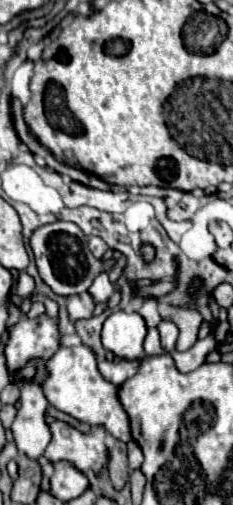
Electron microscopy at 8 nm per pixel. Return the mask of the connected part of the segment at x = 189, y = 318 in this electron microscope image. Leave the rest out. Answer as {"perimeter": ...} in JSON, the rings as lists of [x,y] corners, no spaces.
{"perimeter":[[[181,306],[177,308],[171,316],[167,316],[167,320],[171,320],[173,324],[177,324],[179,328],[179,340],[177,340],[177,350],[183,352],[187,348],[191,348],[197,340],[197,330],[199,330],[199,324],[201,324],[201,314],[195,310],[195,308],[187,308],[187,306]]]}

